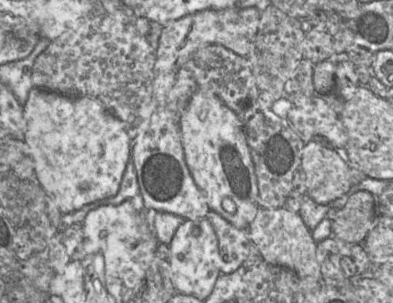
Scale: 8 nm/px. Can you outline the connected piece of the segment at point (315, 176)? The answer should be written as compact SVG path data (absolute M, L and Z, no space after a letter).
M311 140L305 144L300 167L306 176L306 195L318 204L329 204L352 188L348 163L336 150L325 147L316 141Z

